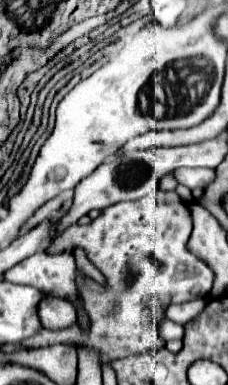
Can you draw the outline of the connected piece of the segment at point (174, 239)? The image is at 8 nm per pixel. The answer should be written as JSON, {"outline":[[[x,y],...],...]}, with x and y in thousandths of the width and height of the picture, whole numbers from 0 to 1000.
{"outline":[[[711,491],[675,517],[632,512],[605,522],[535,522],[491,532],[456,543],[447,558],[395,584],[298,590],[281,610],[263,605],[228,642],[202,647],[202,657],[325,657],[325,647],[360,647],[395,683],[465,719],[465,740],[439,751],[412,725],[333,704],[351,792],[377,808],[395,844],[386,855],[360,855],[333,834],[263,860],[184,855],[70,896],[96,906],[184,906],[219,896],[395,901],[430,917],[439,948],[719,901],[719,886],[684,860],[684,839],[719,829],[728,797],[746,787],[904,771],[930,740],[912,688],[842,662],[816,642],[833,605],[842,564],[825,532],[781,517],[772,496]]]}

